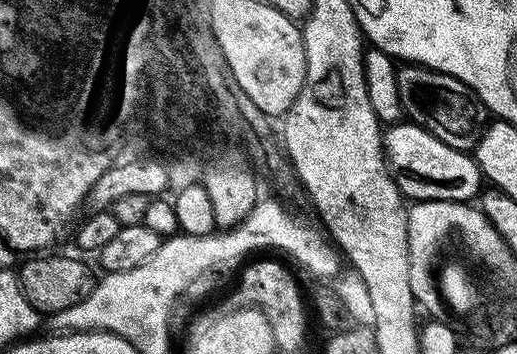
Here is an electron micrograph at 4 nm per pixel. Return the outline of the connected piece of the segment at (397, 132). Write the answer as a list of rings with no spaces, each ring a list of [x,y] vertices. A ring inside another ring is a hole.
[[[399,121],[385,128],[384,158],[399,191],[410,201],[443,199],[470,203],[479,198],[484,187],[484,176],[473,154],[444,145],[444,141],[409,121]]]

